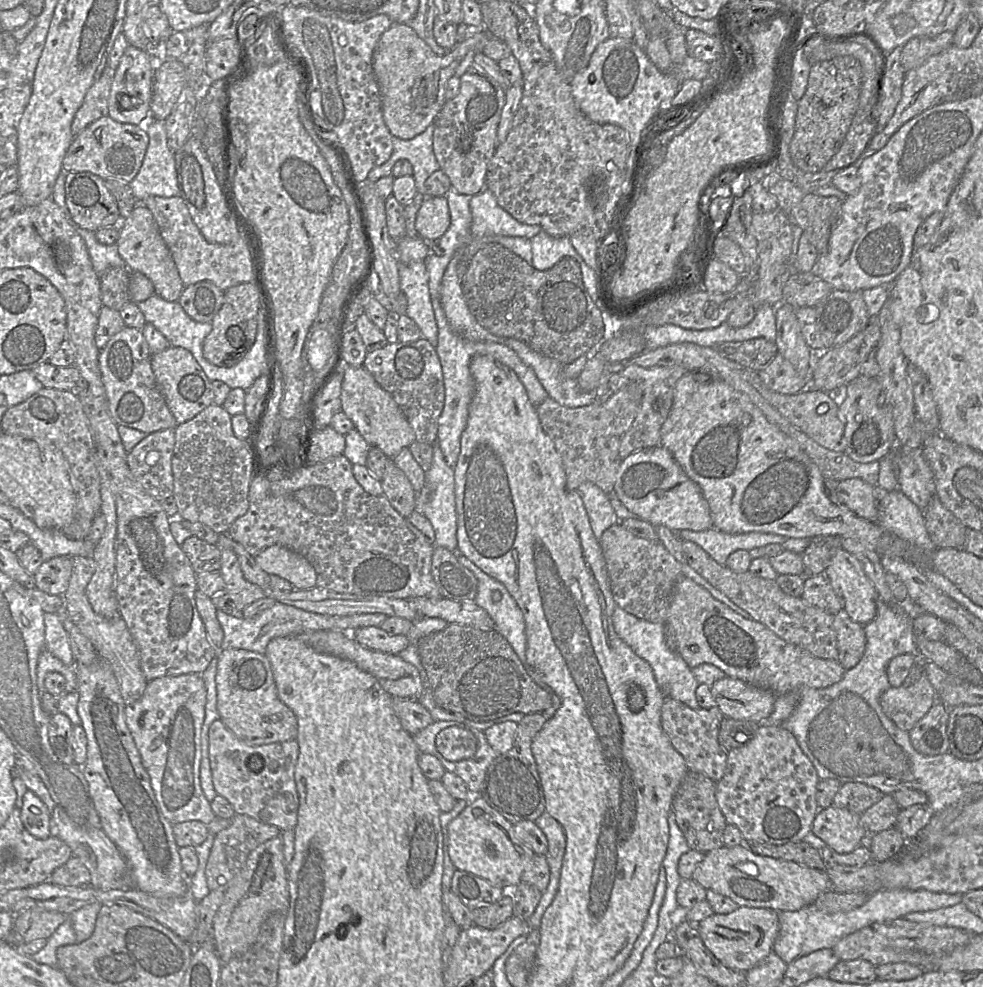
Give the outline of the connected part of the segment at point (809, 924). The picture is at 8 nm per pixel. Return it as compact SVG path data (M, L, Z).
M884 889L872 894L861 906L848 912L827 914L814 905L797 911L778 911L780 930L774 943L774 952L787 964L797 958L823 948L833 948L845 936L873 923L904 917L911 912L922 912L962 901L961 893L933 892L926 889Z

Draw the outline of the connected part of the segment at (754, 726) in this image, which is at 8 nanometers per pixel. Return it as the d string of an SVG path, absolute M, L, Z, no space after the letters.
M725 717L719 726L718 741L730 751L746 745L755 735L762 723L753 720L738 720Z

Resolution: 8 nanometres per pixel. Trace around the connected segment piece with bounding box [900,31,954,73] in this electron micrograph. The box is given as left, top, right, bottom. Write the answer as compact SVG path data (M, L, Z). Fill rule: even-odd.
M945 31L935 37L911 38L901 47L900 64L904 73L922 65L929 57L939 54L953 43L953 32Z

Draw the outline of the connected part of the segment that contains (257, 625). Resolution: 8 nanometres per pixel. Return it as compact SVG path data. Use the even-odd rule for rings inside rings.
M276 602L271 608L266 609L251 618L243 618L240 614L228 615L217 609L217 619L223 629L223 640L218 650L244 649L260 654L266 653L268 643L276 637L296 636L310 630L333 630L352 632L361 627L380 626L387 615L382 613L360 613L348 616L331 616L308 612L294 606Z

